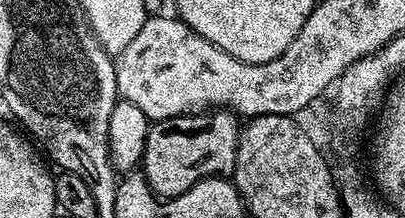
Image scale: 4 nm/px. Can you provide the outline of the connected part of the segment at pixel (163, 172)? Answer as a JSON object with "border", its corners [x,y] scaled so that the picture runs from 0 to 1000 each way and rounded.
{"border":[[[551,495],[375,560],[365,587],[351,748],[365,858],[398,913],[427,908],[501,817],[570,803],[583,766],[595,573],[585,528]]]}

